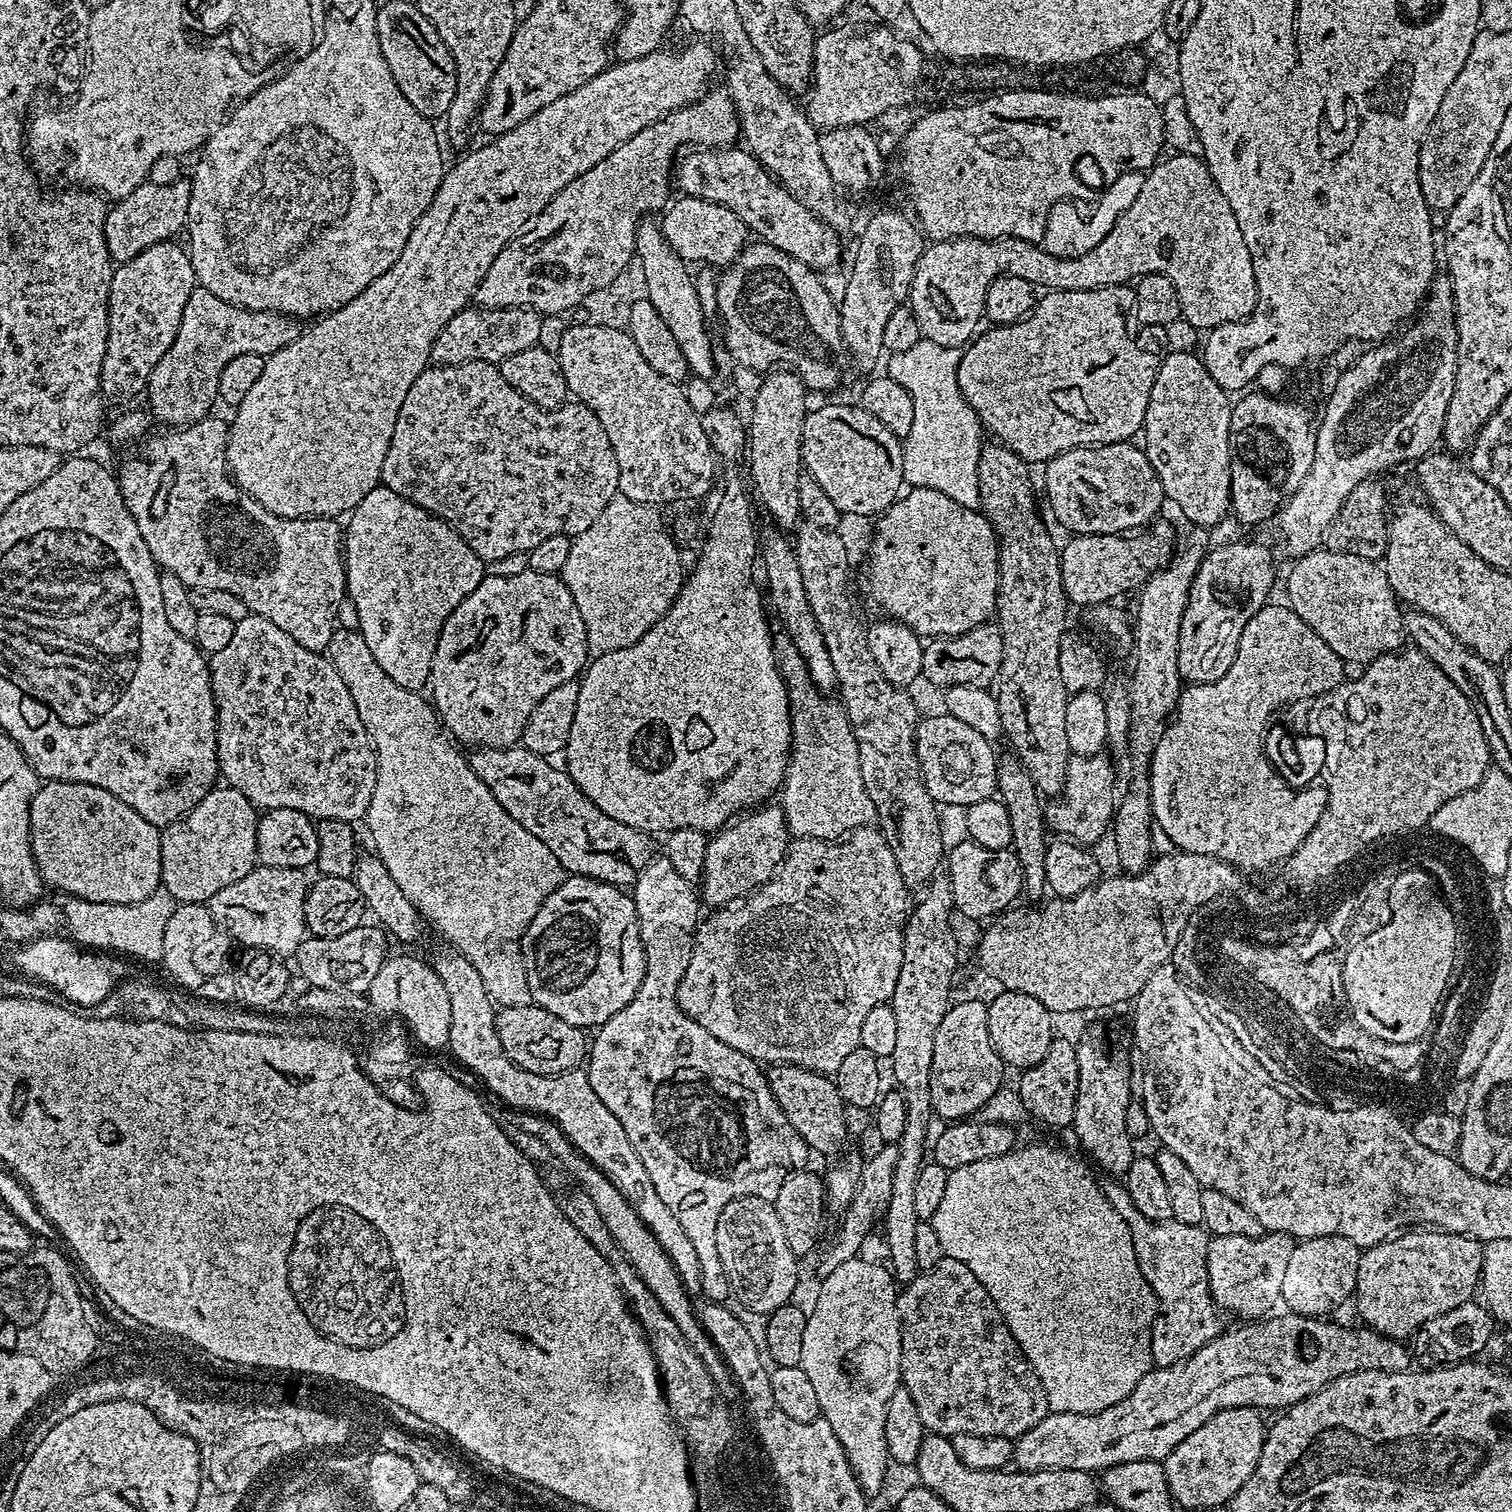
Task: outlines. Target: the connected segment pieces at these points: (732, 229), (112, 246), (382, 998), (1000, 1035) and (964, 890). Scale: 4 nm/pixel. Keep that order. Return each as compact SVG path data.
M681 195L680 200L673 199L663 209L659 226L664 231L666 242L685 262L697 260L700 266L727 266L749 243L748 227L730 210L721 204L703 200L697 196Z
M181 178L170 186L142 183L130 194L113 203L104 220L104 233L108 252L117 265L138 258L144 250L155 244L167 244L185 231L190 210L191 183Z
M389 955L378 974L374 974L374 982L370 982L366 999L373 1009L401 1016L408 1023L407 1031L414 1037L416 1044L418 1042L424 1048L448 1048L450 994L446 994L446 986L431 963L427 964L416 956Z
M997 991L993 1000L987 1001L988 1021L990 1022L990 1042L994 1042L994 1050L998 1050L1001 1060L1009 1069L1023 1070L1030 1066L1038 1066L1042 1058L1046 1058L1046 1050L1050 1050L1054 1033L1052 1033L1053 1013L1048 1011L1038 998L1030 998L1030 994Z
M961 840L961 844L953 848L951 845L946 852L946 875L952 891L953 909L968 920L984 921L1011 909L1024 891L1023 868L1015 853L1007 848L997 852L986 850L986 846L978 846L973 840Z

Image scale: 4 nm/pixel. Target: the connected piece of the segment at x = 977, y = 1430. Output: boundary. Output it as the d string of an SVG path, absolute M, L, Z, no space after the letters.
M945 1256L938 1266L903 1285L898 1303L900 1327L904 1329L900 1378L910 1398L914 1398L914 1406L918 1406L918 1415L929 1433L949 1438L958 1434L1015 1438L1048 1416L1046 1390L1042 1390L1038 1374L1028 1364L1014 1334L1010 1334L994 1298L974 1278L970 1266Z

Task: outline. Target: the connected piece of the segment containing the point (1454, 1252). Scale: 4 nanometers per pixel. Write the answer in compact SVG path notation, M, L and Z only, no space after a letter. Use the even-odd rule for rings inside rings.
M1404 1230L1391 1240L1363 1249L1354 1293L1354 1305L1364 1319L1361 1321L1373 1332L1380 1332L1394 1340L1403 1341L1404 1336L1412 1336L1415 1332L1417 1335L1430 1318L1438 1318L1438 1314L1446 1314L1446 1310L1454 1310L1454 1306L1462 1306L1477 1295L1483 1274L1484 1247L1481 1241L1453 1232Z

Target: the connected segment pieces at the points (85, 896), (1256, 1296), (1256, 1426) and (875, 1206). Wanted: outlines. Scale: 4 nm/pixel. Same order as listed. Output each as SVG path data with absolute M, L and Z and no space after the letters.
M49 780L37 787L28 811L28 835L32 842L32 857L45 885L53 884L69 897L100 903L140 904L161 887L161 829L146 822L138 810L130 810L122 798L82 782Z
M1269 1232L1258 1238L1242 1238L1238 1234L1212 1236L1208 1241L1206 1270L1208 1289L1217 1309L1233 1312L1244 1322L1256 1322L1267 1317L1275 1309L1272 1307L1281 1303L1286 1265L1296 1246L1293 1237L1281 1232Z
M1223 1408L1215 1412L1206 1422L1206 1426L1198 1426L1190 1438L1182 1438L1178 1446L1174 1446L1171 1454L1162 1461L1166 1482L1170 1486L1170 1494L1177 1505L1184 1508L1216 1508L1219 1504L1227 1505L1238 1490L1254 1474L1254 1466L1258 1466L1258 1458L1262 1454L1264 1437L1266 1435L1266 1420L1255 1408Z
M883 1145L881 1149L867 1162L864 1168L861 1167L860 1175L857 1181L857 1187L854 1198L851 1200L851 1206L845 1211L840 1220L840 1228L836 1242L831 1246L828 1254L818 1264L816 1268L817 1279L823 1280L830 1277L844 1262L855 1259L873 1230L874 1226L879 1225L883 1219L885 1210L888 1209L890 1192L893 1190L893 1172L897 1165L897 1154L899 1147L897 1145Z

